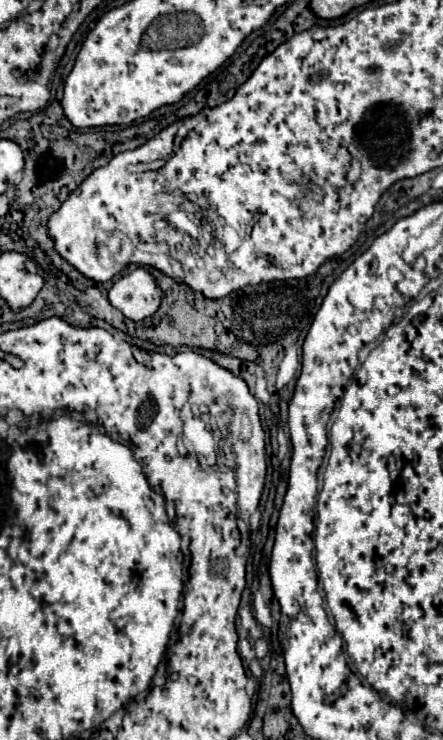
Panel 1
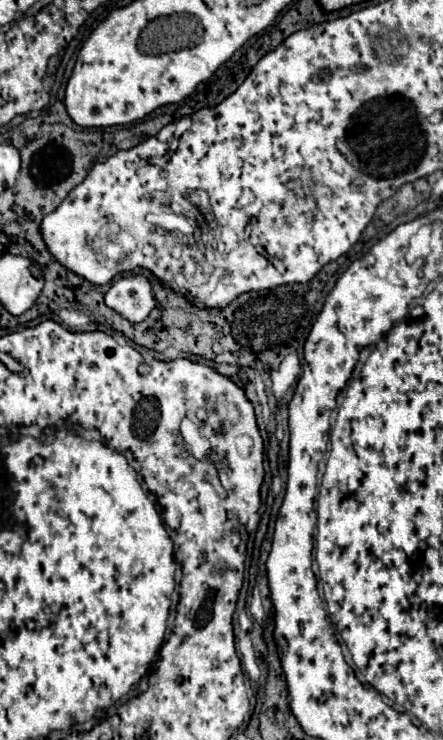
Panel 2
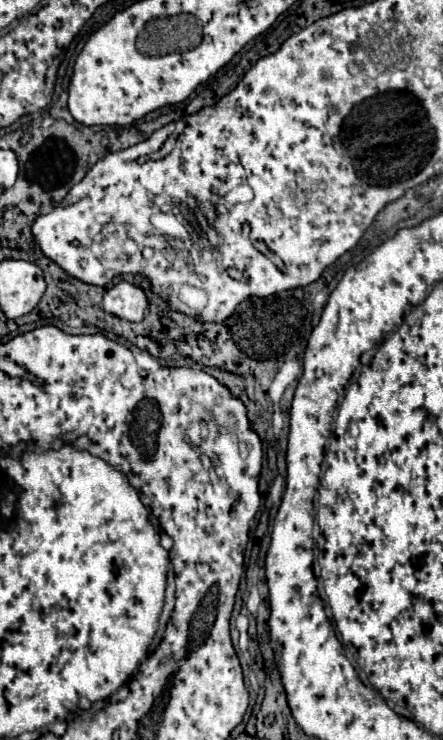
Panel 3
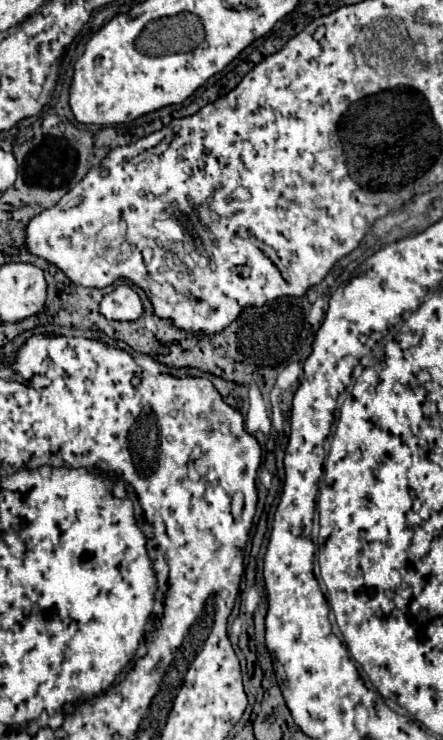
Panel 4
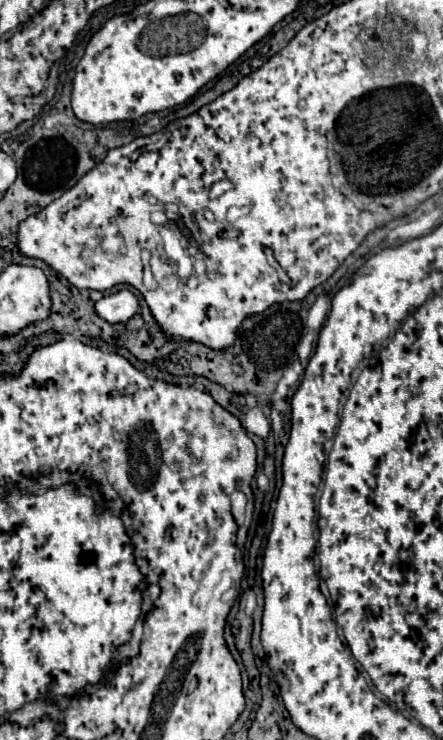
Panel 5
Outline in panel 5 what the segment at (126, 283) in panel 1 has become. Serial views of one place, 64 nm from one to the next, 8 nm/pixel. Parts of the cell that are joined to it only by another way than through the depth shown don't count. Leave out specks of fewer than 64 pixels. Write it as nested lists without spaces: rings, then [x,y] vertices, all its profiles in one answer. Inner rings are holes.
[[[118,290],[114,294],[108,294],[104,298],[100,298],[94,306],[96,314],[100,318],[104,318],[110,324],[118,324],[124,320],[130,320],[136,312],[138,312],[138,300],[130,290]]]

